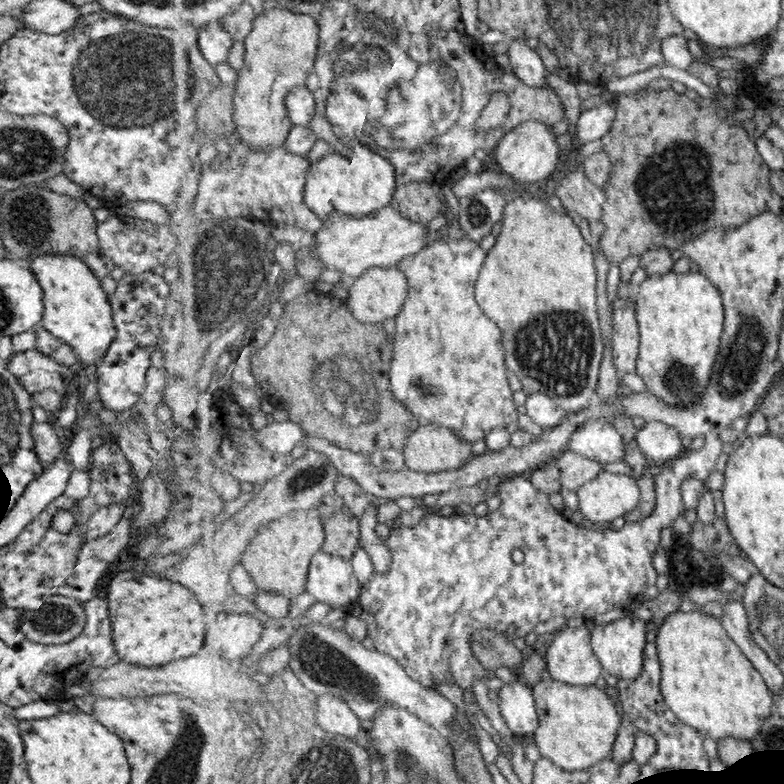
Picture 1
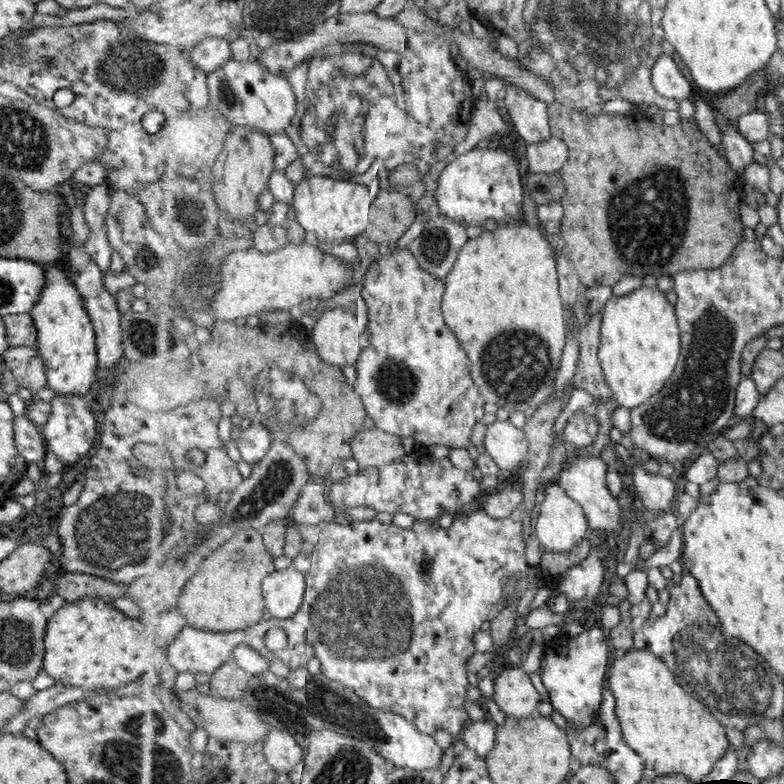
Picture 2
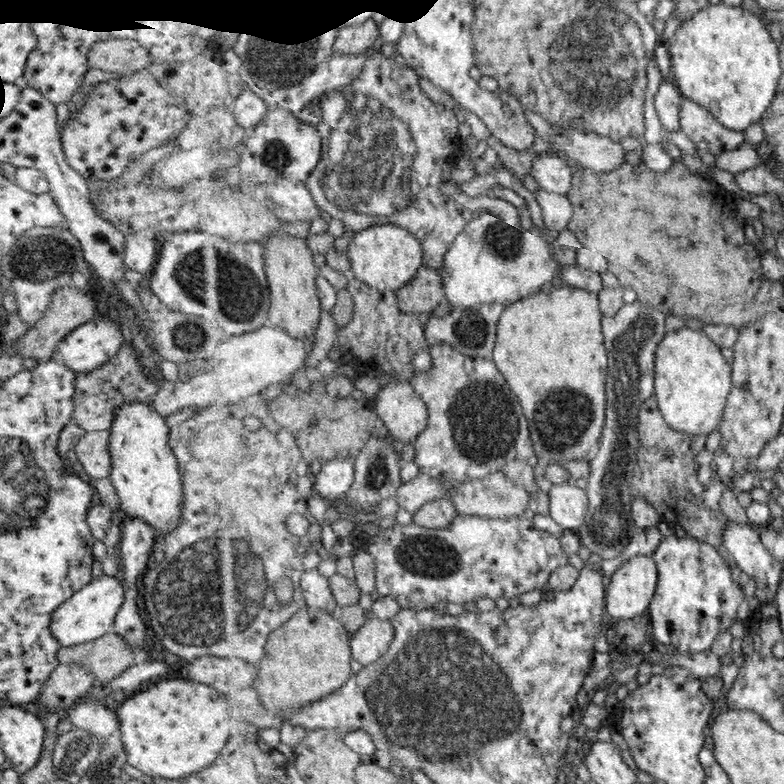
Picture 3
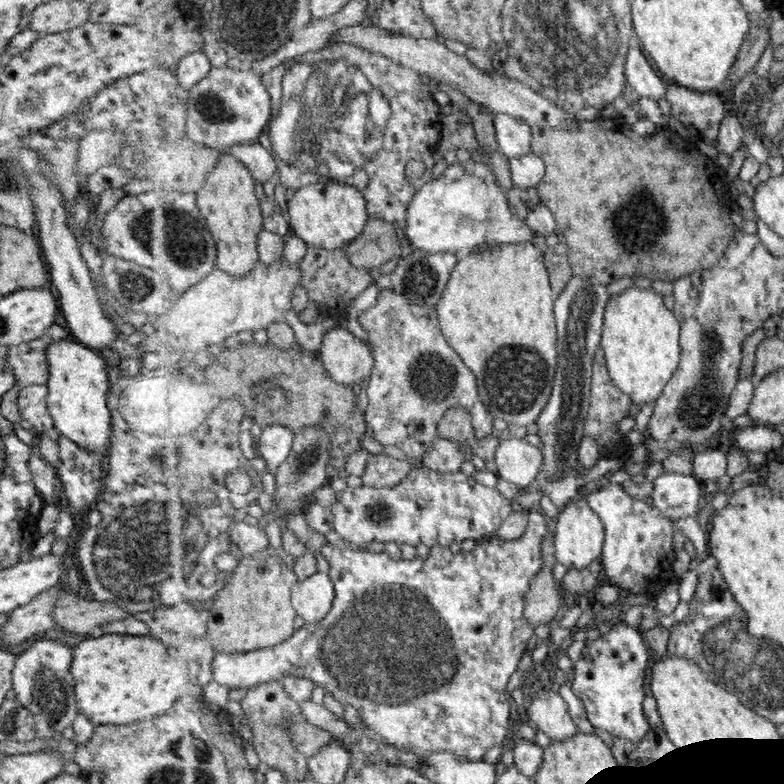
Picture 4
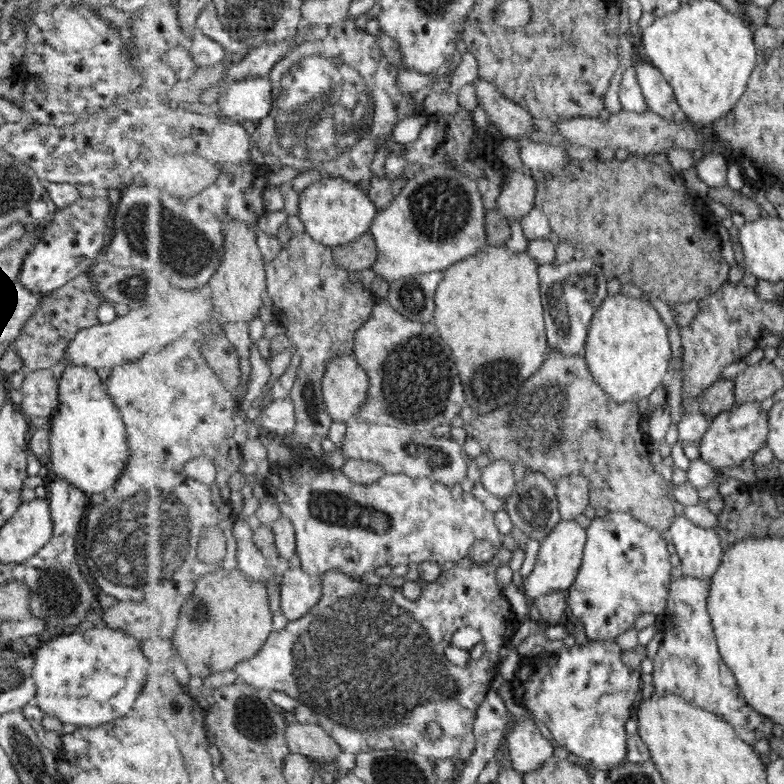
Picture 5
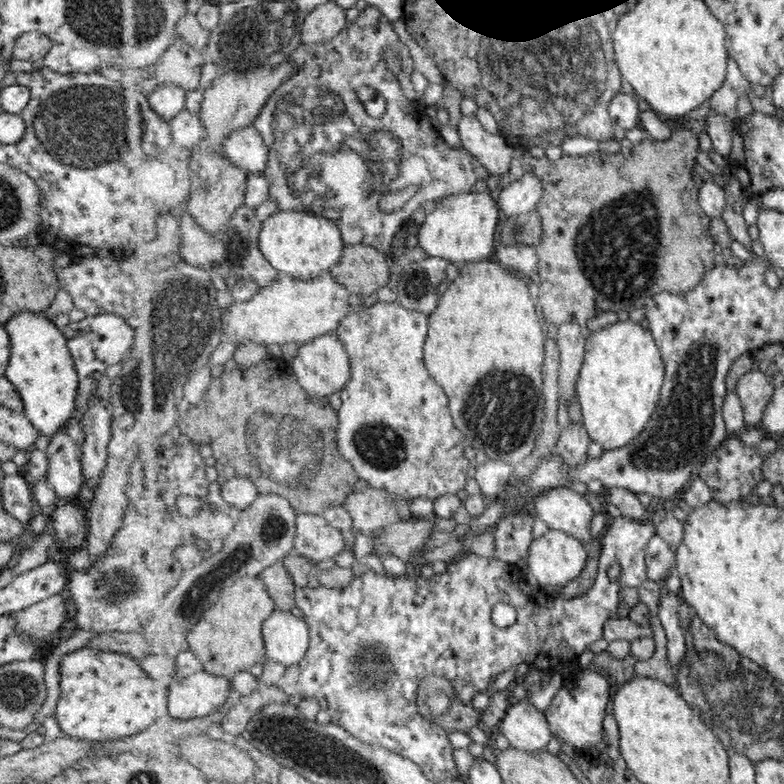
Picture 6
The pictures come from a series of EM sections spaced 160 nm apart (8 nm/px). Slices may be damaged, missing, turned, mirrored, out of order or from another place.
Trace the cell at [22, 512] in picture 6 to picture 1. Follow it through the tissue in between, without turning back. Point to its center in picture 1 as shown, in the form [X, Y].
[47, 445]

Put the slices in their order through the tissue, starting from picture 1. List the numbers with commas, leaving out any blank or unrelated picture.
1, 6, 2, 4, 3, 5

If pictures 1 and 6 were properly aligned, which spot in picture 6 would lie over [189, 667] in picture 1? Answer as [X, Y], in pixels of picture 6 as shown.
[140, 732]

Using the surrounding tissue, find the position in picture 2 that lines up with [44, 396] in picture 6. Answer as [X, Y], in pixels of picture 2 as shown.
[60, 335]

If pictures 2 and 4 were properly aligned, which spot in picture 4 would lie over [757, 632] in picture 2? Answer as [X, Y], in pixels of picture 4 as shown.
[783, 620]

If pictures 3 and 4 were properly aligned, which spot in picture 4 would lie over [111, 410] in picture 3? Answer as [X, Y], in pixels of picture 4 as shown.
[59, 368]

